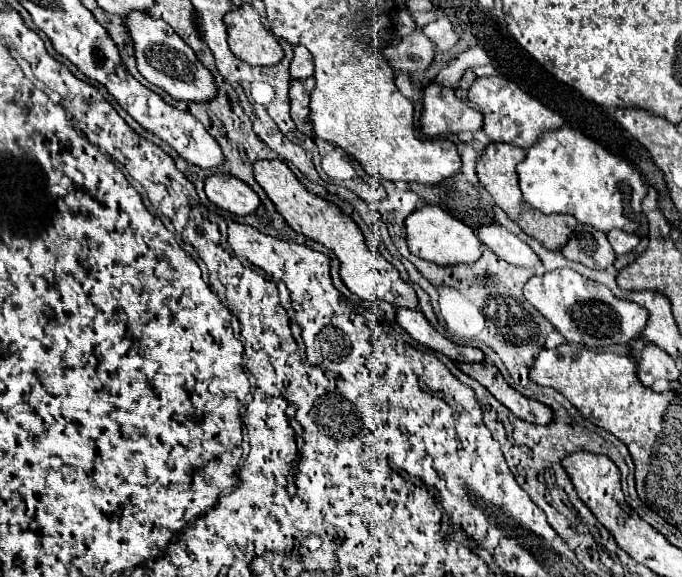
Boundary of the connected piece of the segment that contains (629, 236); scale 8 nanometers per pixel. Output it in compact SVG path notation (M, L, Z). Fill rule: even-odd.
M613 229L607 233L607 239L611 243L611 247L615 249L617 255L623 255L623 253L629 253L637 247L639 243L639 237L633 235L633 233L625 233L625 231L619 231L619 229Z

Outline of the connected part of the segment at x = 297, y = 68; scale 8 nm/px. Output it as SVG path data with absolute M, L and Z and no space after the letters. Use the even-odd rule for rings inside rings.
M293 45L293 59L289 65L291 77L311 77L314 73L314 65L311 54L301 45Z

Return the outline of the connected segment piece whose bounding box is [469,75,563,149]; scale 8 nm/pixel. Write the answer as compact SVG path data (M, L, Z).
M503 75L479 77L469 87L469 103L477 105L483 113L483 131L493 141L503 141L521 149L529 149L543 131L563 127L563 119L559 113L551 111L543 103L537 103L531 95L519 89L513 81L505 79Z

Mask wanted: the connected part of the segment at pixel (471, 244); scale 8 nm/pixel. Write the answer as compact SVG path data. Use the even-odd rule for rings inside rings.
M425 205L423 209L413 211L405 219L405 233L407 233L409 251L415 257L421 257L435 265L451 267L451 265L461 265L461 263L475 263L483 253L483 245L471 227L463 225L461 221L453 219L449 213L433 205Z

